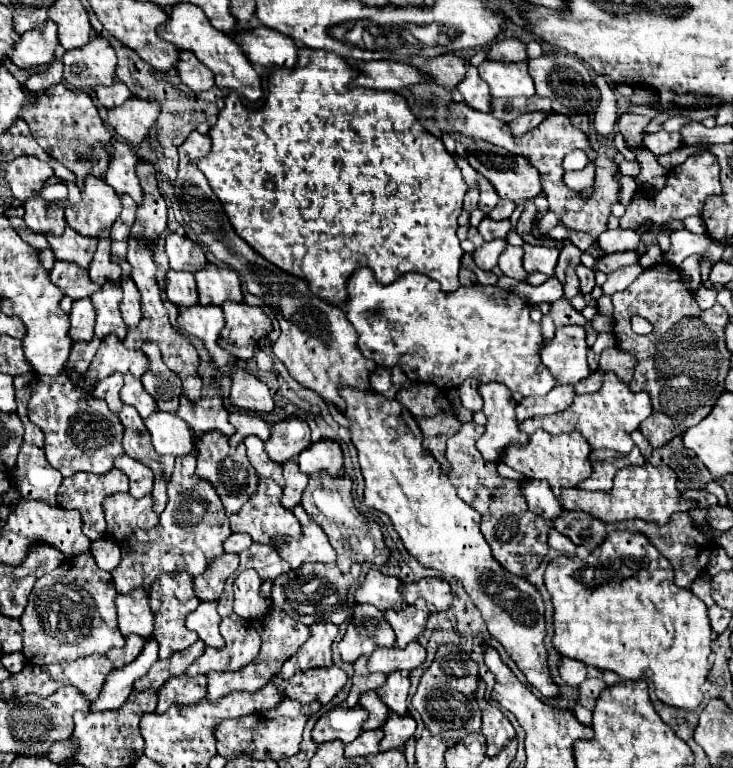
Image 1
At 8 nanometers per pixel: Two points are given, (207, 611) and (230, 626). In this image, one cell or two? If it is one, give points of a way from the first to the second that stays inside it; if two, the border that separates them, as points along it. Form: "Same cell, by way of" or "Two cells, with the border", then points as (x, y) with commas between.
Two cells, with the border (206, 646), (212, 648), (222, 648), (222, 646), (225, 646), (225, 640), (219, 629), (222, 618)

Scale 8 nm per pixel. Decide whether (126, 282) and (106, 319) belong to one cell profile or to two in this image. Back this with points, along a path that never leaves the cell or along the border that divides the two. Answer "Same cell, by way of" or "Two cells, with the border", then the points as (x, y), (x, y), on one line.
Two cells, with the border (120, 284), (123, 294), (123, 298), (120, 304), (120, 312), (122, 318), (125, 320), (125, 323), (128, 325), (128, 327)

